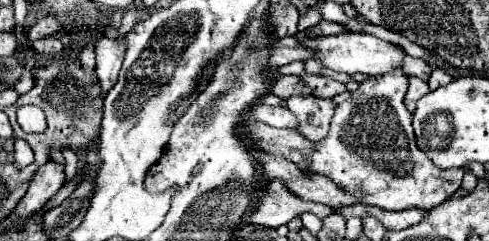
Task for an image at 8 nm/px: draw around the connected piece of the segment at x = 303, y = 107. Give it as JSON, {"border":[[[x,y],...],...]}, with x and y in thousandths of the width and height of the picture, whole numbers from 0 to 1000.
{"border":[[[597,398],[581,415],[581,440],[609,481],[613,498],[609,548],[618,564],[634,573],[638,589],[654,589],[658,573],[667,573],[675,539],[675,490],[687,448],[679,415],[658,415],[646,398],[630,398],[630,407]]]}

